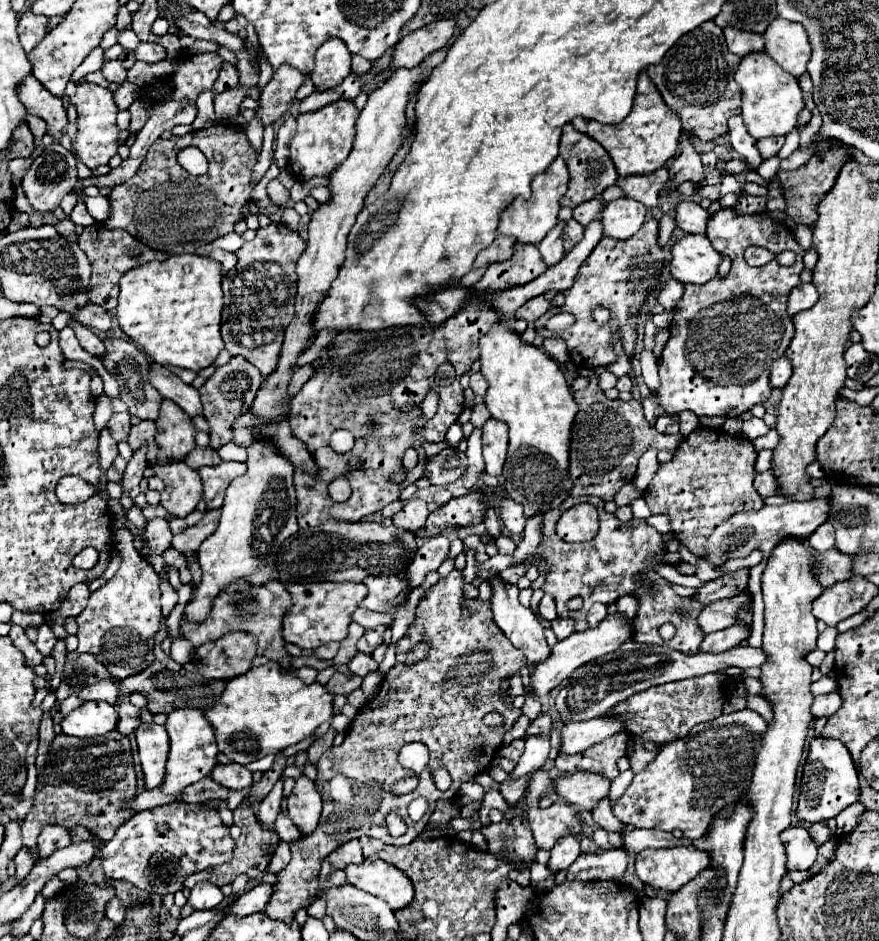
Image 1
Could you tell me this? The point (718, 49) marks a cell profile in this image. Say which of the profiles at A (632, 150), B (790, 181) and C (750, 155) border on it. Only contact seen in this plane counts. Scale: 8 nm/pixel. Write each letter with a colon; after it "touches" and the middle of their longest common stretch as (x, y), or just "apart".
A: touches (664, 100)
B: apart
C: touches (728, 120)

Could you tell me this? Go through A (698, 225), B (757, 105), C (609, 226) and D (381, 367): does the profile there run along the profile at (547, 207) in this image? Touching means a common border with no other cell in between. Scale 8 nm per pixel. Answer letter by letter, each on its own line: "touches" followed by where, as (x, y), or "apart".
A: apart
B: apart
C: apart
D: touches (526, 243)

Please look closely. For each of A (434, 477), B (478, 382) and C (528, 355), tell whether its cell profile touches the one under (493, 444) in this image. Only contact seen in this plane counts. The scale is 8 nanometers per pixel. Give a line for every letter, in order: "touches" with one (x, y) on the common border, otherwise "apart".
A: apart
B: apart
C: touches (507, 438)

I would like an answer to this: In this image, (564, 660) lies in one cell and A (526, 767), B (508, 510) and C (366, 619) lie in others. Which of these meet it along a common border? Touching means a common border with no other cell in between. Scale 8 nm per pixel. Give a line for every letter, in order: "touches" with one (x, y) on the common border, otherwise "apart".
A: apart
B: apart
C: apart

